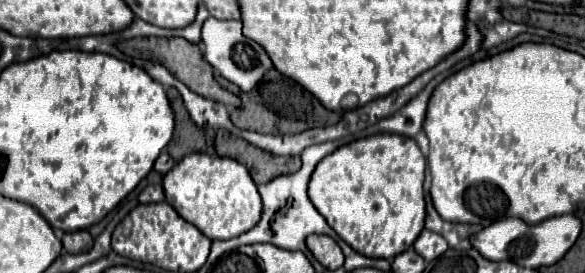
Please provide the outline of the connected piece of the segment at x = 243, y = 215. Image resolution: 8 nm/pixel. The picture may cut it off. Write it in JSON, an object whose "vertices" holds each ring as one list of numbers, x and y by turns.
{"vertices":[[193,152,181,158,163,176,165,200,179,212,181,218,197,226,211,240,229,240,251,230,261,218,261,196,249,170,233,160]]}

